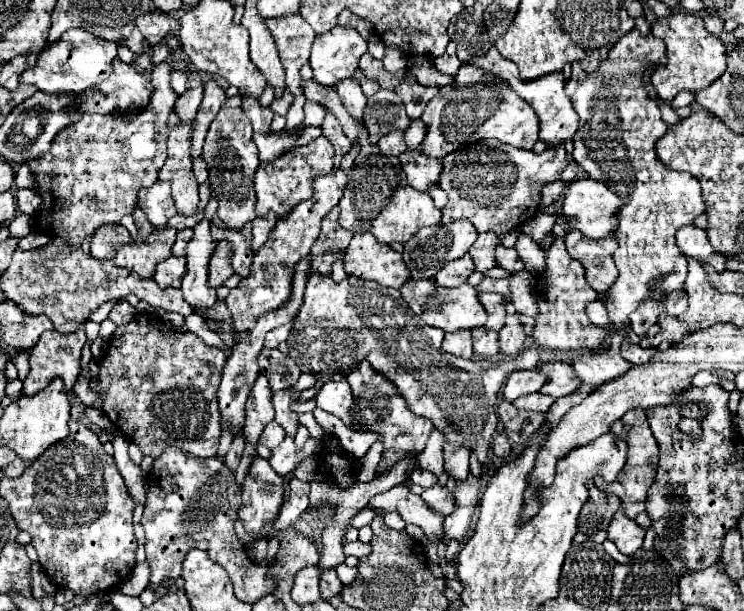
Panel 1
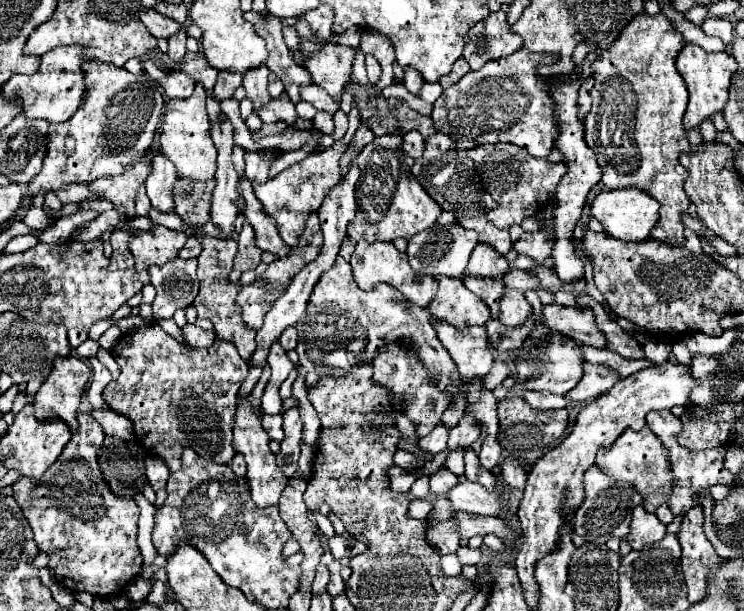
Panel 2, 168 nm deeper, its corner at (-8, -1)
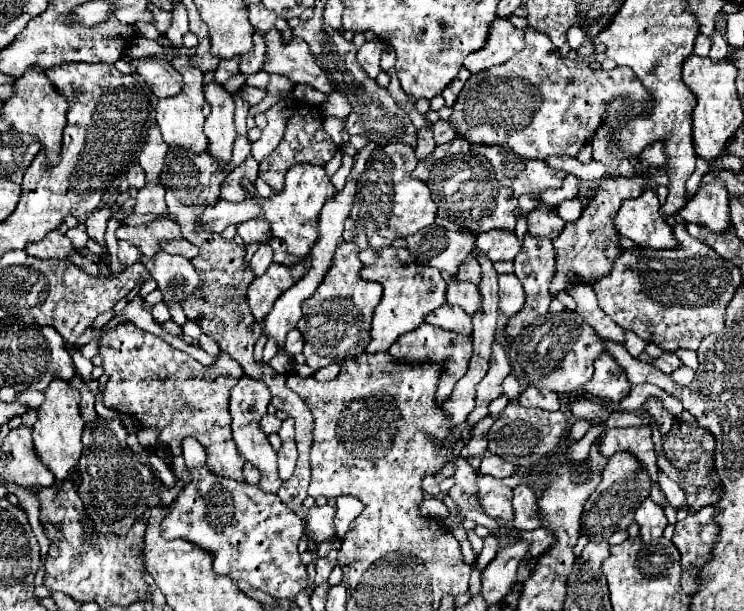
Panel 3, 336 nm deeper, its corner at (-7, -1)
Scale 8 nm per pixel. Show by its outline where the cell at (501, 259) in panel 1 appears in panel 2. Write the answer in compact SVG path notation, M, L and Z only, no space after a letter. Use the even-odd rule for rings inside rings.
M524 232L524 234L520 236L520 240L514 242L512 248L514 248L518 254L524 254L524 256L532 258L532 260L538 262L538 264L544 264L544 260L546 260L546 258L550 256L550 252L552 252L552 246L554 246L554 242L546 236L546 232L532 232L532 234Z

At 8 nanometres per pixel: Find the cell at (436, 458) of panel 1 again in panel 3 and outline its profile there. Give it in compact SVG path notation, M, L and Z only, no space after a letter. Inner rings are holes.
M443 304L437 310L433 310L431 314L427 314L425 322L441 326L441 328L451 330L451 332L461 332L461 334L473 332L473 328L471 328L471 316L461 306Z

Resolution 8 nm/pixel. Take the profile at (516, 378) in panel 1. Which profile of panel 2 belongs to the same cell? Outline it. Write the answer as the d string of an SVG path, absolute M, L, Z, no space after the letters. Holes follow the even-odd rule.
M540 324L538 328L532 328L532 332L524 344L528 344L528 346L518 352L518 356L522 356L522 362L516 368L516 386L520 390L566 394L578 384L584 362L582 362L580 352L574 348L572 338L564 338L556 330L550 330L548 326Z

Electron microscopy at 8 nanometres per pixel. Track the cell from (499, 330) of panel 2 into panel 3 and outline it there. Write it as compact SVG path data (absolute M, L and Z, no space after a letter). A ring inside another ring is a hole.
M525 234L523 240L523 248L517 254L517 258L513 260L515 264L515 276L521 280L523 290L525 290L525 308L521 308L521 312L517 312L517 316L511 316L507 322L507 334L511 338L515 338L525 326L535 324L539 318L543 318L549 312L549 304L551 304L551 296L549 296L549 284L555 276L555 252L553 252L553 244L551 240L545 238L535 238Z

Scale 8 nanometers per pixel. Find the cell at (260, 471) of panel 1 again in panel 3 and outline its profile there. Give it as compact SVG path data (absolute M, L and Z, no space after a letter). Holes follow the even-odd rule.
M241 376L241 380L237 382L237 386L231 392L231 430L233 430L233 440L237 444L239 454L251 462L259 472L261 472L261 480L259 480L259 488L263 492L277 492L279 486L283 484L283 480L277 476L277 454L271 448L271 444L267 442L267 436L261 432L259 428L259 420L267 414L267 406L271 402L271 392L267 388L267 384L263 384L261 380L249 378L249 376Z

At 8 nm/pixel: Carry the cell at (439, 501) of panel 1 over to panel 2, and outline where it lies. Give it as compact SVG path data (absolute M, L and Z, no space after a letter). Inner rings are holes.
M464 482L456 484L446 498L450 500L454 510L470 512L470 514L482 514L482 516L498 516L500 512L500 498L494 492L486 492L476 482Z

